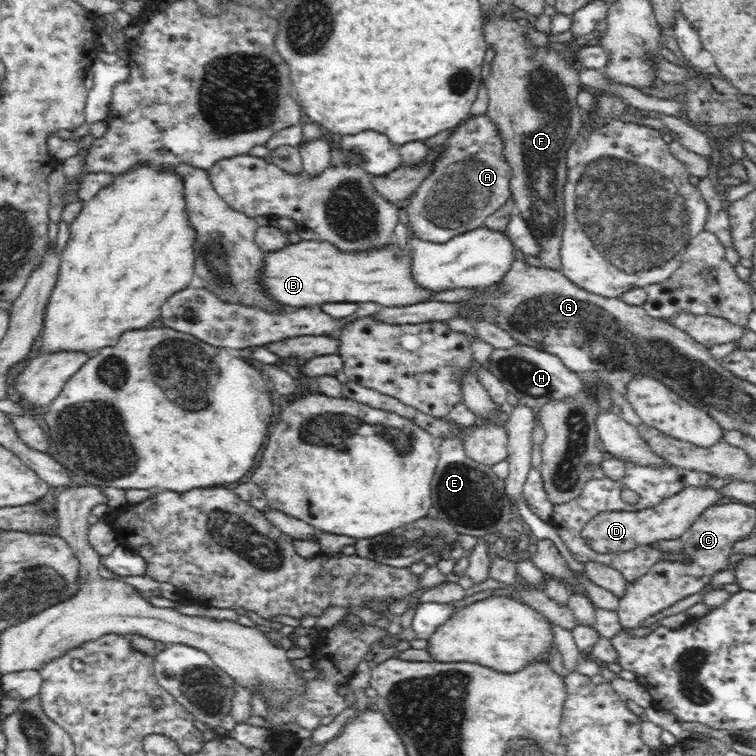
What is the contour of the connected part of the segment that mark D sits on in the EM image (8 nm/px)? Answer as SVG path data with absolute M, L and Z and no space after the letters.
M688 486L682 489L682 492L662 500L654 508L632 512L601 512L586 523L581 537L586 546L600 554L628 552L628 550L634 550L636 546L653 546L660 540L674 540L682 536L706 508L730 501L727 496L723 496L717 490L718 488L705 488L705 486Z

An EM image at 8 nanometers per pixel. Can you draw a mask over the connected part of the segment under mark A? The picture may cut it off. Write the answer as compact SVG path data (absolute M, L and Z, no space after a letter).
M487 114L468 117L457 126L458 128L453 127L450 136L443 142L444 152L436 160L432 172L406 204L409 229L414 232L414 236L434 244L446 244L454 236L462 236L484 226L485 219L500 210L511 198L511 167L503 156L502 135L498 133L498 127L490 121Z

